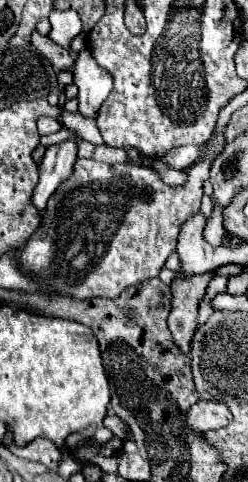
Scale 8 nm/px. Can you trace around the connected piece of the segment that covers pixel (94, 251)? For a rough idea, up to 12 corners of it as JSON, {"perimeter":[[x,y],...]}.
{"perimeter":[[225,132],[183,186],[77,158],[19,256],[55,296],[157,278]]}

